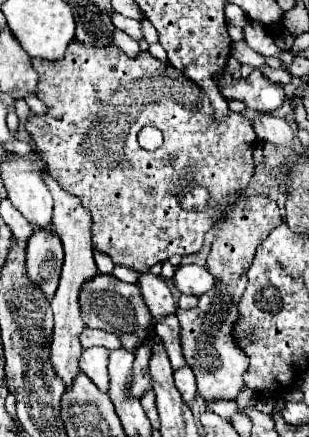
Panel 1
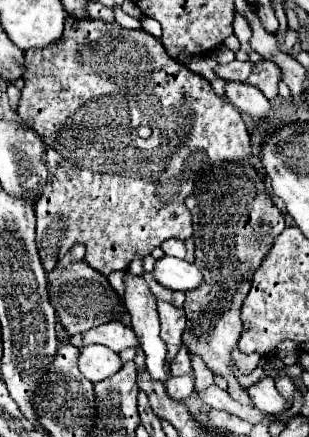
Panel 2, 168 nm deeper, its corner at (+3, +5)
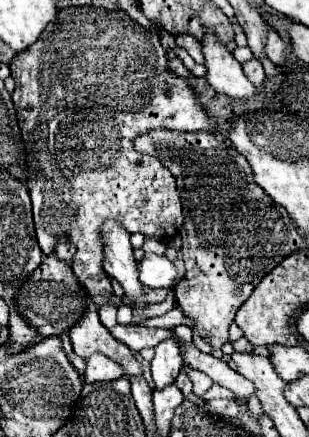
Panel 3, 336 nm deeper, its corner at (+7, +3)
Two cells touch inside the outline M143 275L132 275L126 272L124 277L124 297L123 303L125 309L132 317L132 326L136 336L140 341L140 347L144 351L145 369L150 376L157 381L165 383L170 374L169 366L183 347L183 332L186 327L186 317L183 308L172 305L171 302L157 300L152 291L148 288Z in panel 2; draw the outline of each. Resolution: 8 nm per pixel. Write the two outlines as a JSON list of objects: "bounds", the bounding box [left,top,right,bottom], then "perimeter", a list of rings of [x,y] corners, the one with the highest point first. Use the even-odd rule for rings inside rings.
[{"bounds":[123,272,171,383],"perimeter":[[[126,272],[126,276],[124,277],[125,290],[123,303],[125,309],[132,317],[131,327],[134,328],[134,332],[136,332],[136,336],[140,341],[139,346],[142,347],[142,351],[146,355],[145,369],[148,370],[153,379],[165,383],[168,376],[171,375],[169,366],[166,363],[167,350],[164,341],[160,337],[161,327],[157,311],[157,299],[148,288],[148,283],[146,282],[143,275],[132,275],[132,273]]]},{"bounds":[157,300,186,366],"perimeter":[[[157,300],[157,311],[161,327],[160,337],[166,347],[166,363],[170,366],[174,357],[183,347],[183,332],[186,327],[186,317],[183,308],[172,305],[171,302]]]}]

